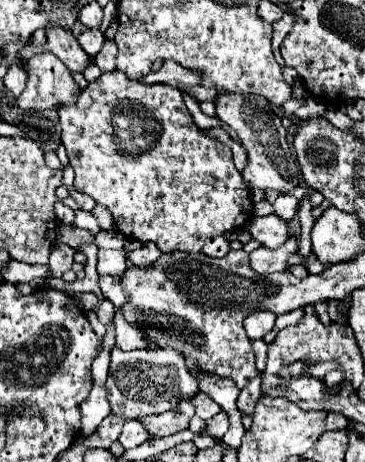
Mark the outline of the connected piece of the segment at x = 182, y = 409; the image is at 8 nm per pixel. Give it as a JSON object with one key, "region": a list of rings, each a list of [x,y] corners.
{"region":[[[181,400],[181,404],[177,404],[173,410],[165,414],[157,414],[157,416],[147,416],[147,420],[141,420],[141,422],[155,438],[161,438],[161,436],[169,436],[169,434],[185,430],[191,416],[193,416],[191,402]]]}

